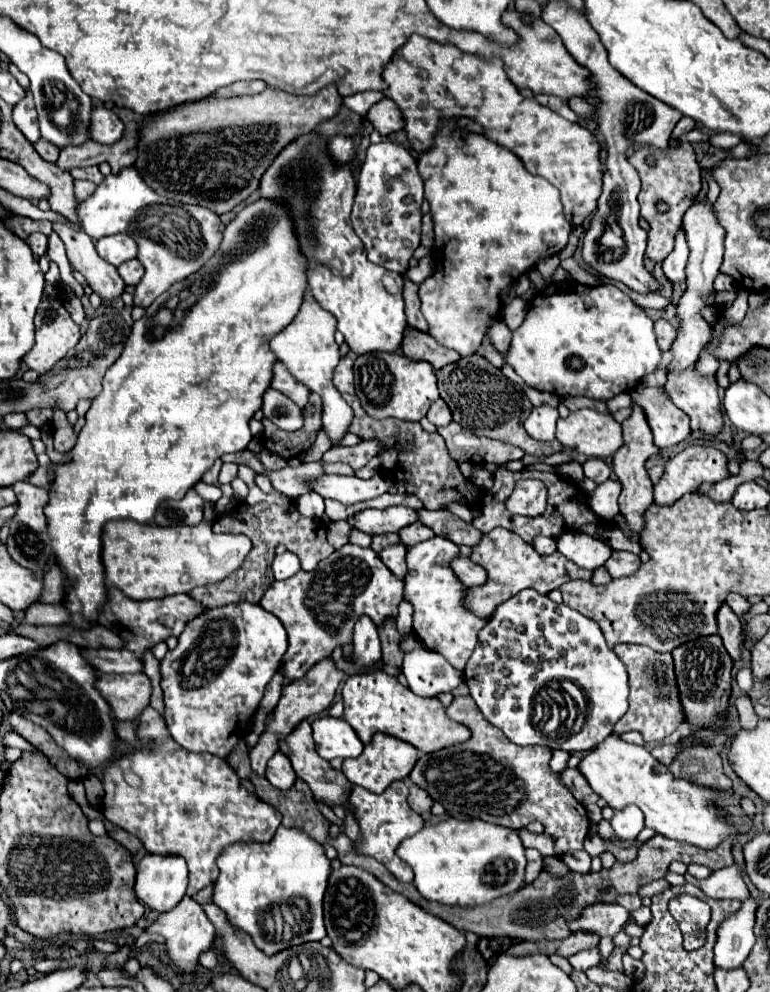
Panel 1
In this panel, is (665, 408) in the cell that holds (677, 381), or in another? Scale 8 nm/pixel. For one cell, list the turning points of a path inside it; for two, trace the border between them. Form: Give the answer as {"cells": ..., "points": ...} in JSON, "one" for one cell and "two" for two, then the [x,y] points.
{"cells":"two","points":[[664,388],[665,391],[670,395],[670,398],[690,417],[691,431]]}

